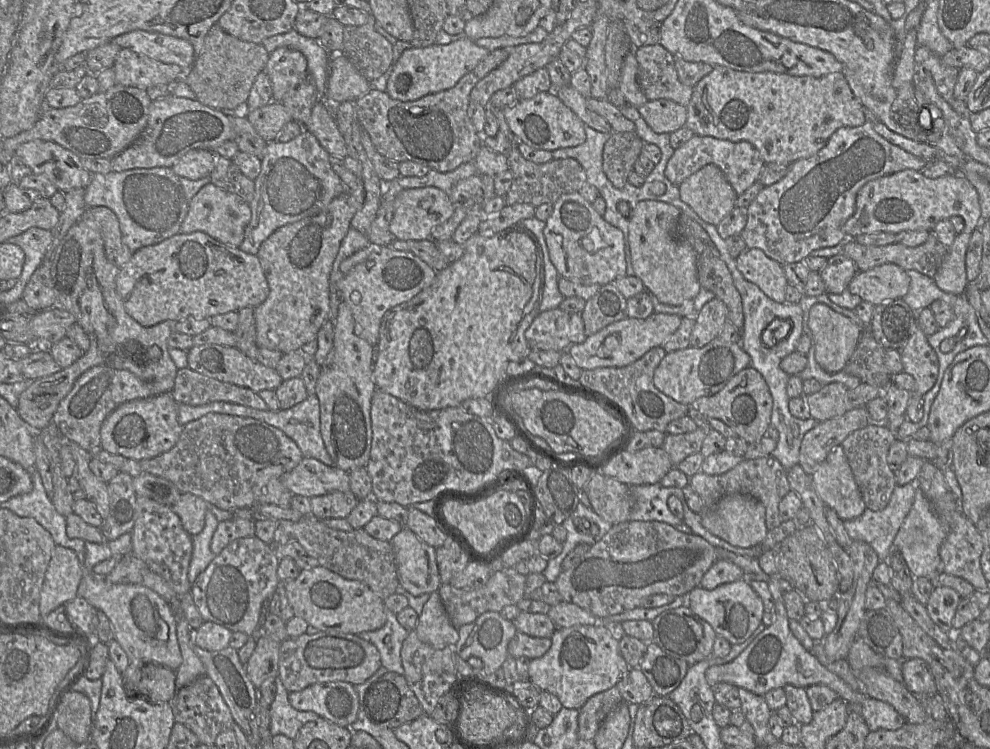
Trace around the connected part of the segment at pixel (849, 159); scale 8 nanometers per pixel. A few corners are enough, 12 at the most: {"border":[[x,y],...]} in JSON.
{"border":[[841,127],[747,207],[780,264],[843,243],[867,182],[929,162]]}

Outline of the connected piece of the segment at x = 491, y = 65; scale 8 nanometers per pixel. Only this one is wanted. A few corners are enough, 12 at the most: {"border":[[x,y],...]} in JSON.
{"border":[[490,51],[455,86],[355,101],[377,151],[442,173],[483,146],[470,93],[507,59]]}

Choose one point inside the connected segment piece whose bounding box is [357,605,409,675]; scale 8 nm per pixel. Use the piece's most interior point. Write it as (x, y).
(389, 639)

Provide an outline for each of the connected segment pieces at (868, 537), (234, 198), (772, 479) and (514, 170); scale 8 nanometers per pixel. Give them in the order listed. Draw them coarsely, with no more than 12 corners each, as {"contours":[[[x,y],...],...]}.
{"contours":[[[916,483],[897,485],[881,511],[843,521],[852,540],[885,561],[915,500]],[[210,182],[189,202],[180,233],[239,248],[249,204]],[[772,456],[743,460],[721,475],[700,470],[689,485],[704,510],[726,495],[758,499],[768,530],[781,524],[791,490]],[[514,146],[506,206],[553,205],[587,182],[573,158],[536,164]]]}

